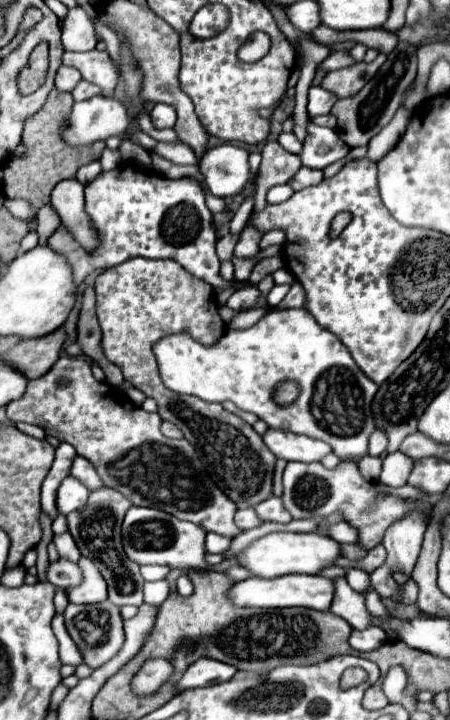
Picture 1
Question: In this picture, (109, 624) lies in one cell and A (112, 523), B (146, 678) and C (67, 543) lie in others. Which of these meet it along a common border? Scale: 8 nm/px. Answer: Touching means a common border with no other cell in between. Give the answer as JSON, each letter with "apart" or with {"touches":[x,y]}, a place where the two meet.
{"A":{"touches":[113,603]},"B":"apart","C":"apart"}

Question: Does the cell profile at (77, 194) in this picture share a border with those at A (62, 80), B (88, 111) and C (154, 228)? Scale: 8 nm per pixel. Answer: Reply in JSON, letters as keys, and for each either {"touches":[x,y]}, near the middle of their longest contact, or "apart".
{"A":"apart","B":"apart","C":{"touches":[90,223]}}

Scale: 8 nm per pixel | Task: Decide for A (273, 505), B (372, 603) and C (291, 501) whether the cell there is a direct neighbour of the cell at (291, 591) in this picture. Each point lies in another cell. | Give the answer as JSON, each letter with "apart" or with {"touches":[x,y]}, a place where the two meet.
{"A":"apart","B":"apart","C":"apart"}

